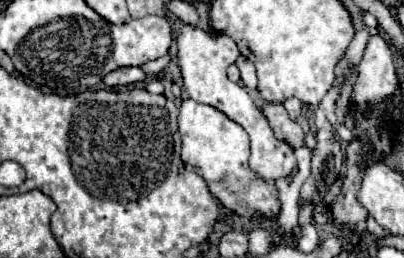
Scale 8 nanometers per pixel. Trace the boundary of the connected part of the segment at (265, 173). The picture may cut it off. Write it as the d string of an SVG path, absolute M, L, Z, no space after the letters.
M175 24L175 28L179 32L179 36L177 36L179 66L181 66L183 84L185 84L189 98L221 110L225 116L229 116L239 126L243 126L243 130L251 138L251 160L249 160L249 164L251 164L251 170L255 172L257 178L277 180L277 178L291 176L297 168L293 148L287 142L275 138L273 128L269 126L263 112L255 106L255 102L247 94L247 90L227 78L227 66L239 58L237 44L229 36L223 36L223 34L221 36L209 36L203 30L193 28L193 26Z

